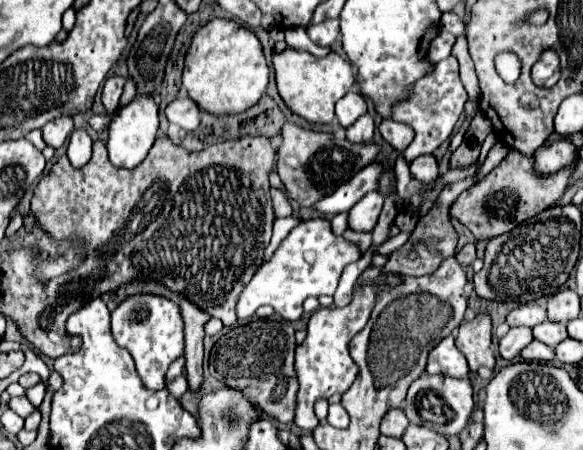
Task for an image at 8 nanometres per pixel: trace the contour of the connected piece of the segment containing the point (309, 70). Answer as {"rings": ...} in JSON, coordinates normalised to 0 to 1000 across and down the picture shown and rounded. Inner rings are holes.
{"rings":[[[489,107],[479,120],[468,120],[468,151],[475,169],[475,196],[489,231],[513,253],[516,262],[540,271],[540,276],[564,276],[575,262],[575,227],[592,213],[602,191],[609,187],[609,156],[605,147],[585,129],[578,116],[564,116],[554,129],[544,129],[530,116]]]}

